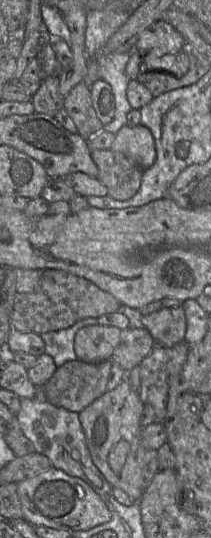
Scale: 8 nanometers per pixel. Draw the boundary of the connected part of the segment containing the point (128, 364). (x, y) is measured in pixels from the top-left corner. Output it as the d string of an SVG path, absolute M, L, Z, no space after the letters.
M128 327L121 332L120 342L115 348L112 362L129 372L141 363L154 345L156 345L156 341L145 327Z

